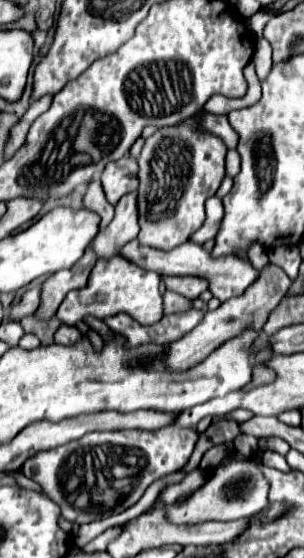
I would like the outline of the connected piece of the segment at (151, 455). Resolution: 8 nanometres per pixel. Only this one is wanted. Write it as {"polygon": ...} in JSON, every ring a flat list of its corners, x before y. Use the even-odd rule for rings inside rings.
{"polygon":[[162,427,156,431,98,431,30,457,20,471,60,505,64,519,82,525,88,523,88,517,110,517,132,507,148,485,186,465,196,441,196,429,180,427]]}

